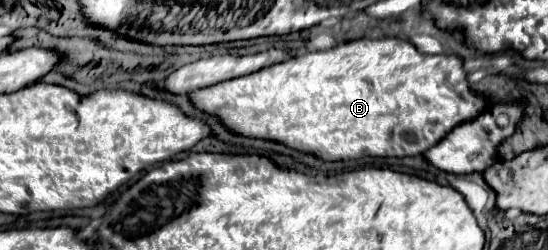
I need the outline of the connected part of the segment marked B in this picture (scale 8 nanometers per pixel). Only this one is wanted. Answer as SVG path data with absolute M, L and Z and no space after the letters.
M359 38L331 50L293 56L249 76L193 90L189 92L189 100L197 110L215 116L233 134L279 142L325 162L361 156L403 158L423 154L463 120L479 116L485 108L481 98L469 90L459 56L425 56L419 54L409 40L401 38Z

